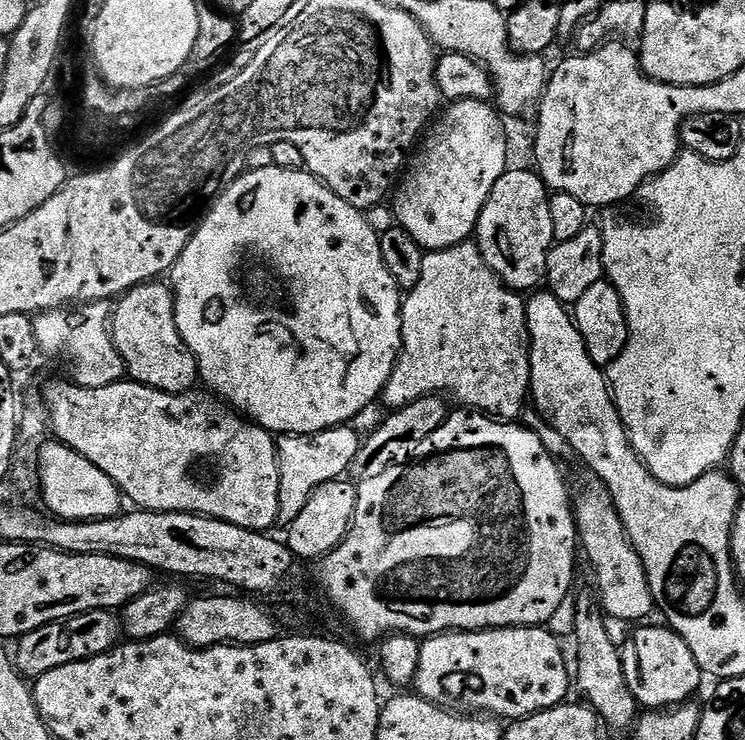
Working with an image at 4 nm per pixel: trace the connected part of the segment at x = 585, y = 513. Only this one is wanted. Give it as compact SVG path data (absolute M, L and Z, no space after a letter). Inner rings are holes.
M597 480L590 482L581 496L578 496L574 506L574 515L581 547L583 551L585 548L594 566L598 586L597 599L604 614L611 619L616 618L624 622L640 620L634 623L645 621L642 619L655 609L645 567L642 566L640 555L633 550L629 542L625 524L617 513L608 488Z

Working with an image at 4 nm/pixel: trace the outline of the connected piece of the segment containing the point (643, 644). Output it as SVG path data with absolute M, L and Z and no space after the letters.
M646 626L637 627L636 629L640 629L633 634L632 641L626 646L623 645L622 648L626 682L630 686L632 696L635 698L637 705L644 710L671 710L691 701L693 699L692 695L700 688L702 673L694 654L690 654L690 646L686 646L686 642L678 633L673 632L667 626L661 626L661 628L642 627Z

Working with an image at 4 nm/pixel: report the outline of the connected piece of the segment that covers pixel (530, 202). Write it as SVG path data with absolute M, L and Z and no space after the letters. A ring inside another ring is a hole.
M512 166L494 182L476 223L474 242L490 270L513 292L528 294L545 283L554 226L550 223L550 189L535 171Z

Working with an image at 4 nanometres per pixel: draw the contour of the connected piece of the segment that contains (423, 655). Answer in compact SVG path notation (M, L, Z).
M547 627L481 628L478 632L453 630L429 636L421 643L415 691L431 704L457 714L487 714L508 722L558 707L569 699L570 664L564 661L561 641Z

